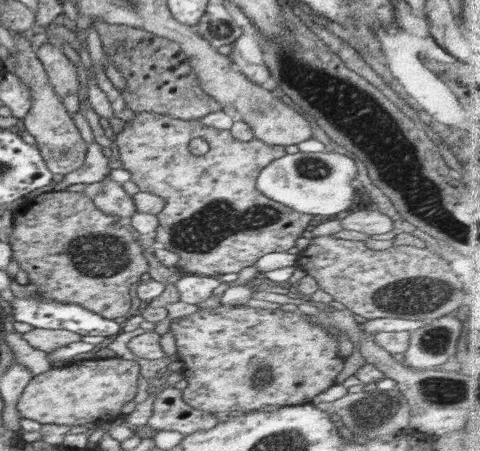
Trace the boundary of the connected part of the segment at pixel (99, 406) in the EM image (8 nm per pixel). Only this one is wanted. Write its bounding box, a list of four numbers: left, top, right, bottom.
[17,357,140,426]

